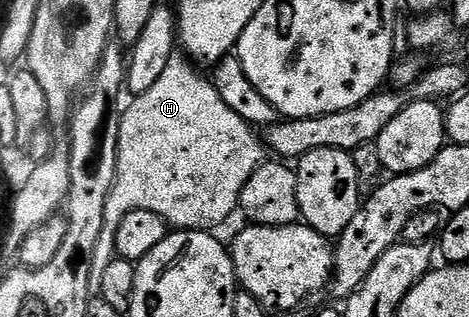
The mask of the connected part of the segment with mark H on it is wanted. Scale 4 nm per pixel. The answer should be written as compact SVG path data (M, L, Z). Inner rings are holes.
M176 54L164 66L164 74L144 94L131 99L130 109L121 113L118 120L118 161L116 178L104 206L104 224L100 238L96 238L96 250L92 254L88 290L91 297L100 297L100 285L108 262L116 259L114 251L114 232L120 230L120 222L132 210L152 210L160 214L167 225L174 230L214 230L233 212L240 208L242 191L252 178L255 170L267 159L268 152L251 125L240 118L216 94L213 83L206 80L193 68L185 55Z

